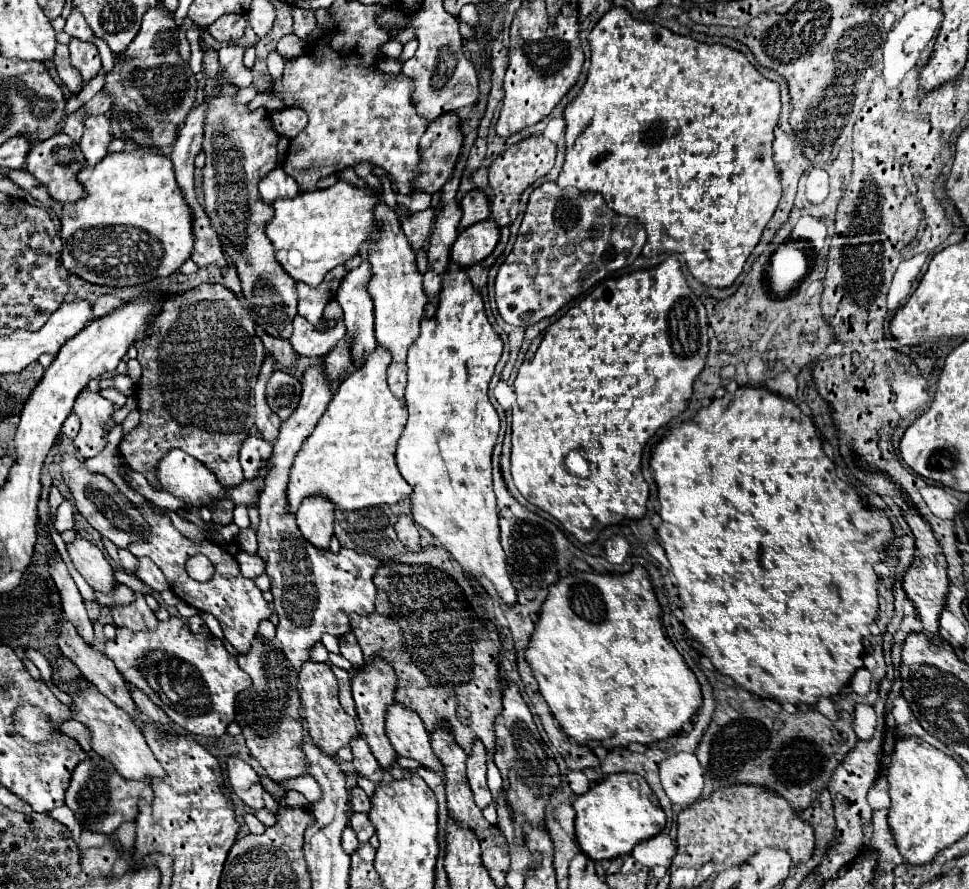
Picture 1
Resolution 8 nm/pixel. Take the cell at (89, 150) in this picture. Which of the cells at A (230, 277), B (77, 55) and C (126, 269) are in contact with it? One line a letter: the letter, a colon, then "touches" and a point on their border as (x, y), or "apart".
A: apart
B: apart
C: touches (97, 162)

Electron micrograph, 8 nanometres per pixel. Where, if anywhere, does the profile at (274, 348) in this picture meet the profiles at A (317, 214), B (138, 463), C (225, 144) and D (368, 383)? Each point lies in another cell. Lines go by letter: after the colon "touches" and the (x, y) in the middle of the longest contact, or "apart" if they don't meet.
A: apart
B: touches (260, 340)
C: touches (269, 334)
D: apart

